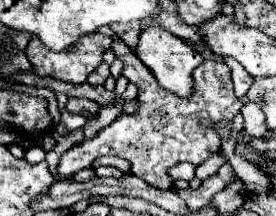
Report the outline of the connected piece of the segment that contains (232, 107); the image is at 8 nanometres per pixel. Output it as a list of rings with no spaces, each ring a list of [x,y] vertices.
[[[113,41],[111,49],[115,57],[123,61],[121,75],[127,77],[129,83],[135,83],[139,87],[137,113],[119,117],[113,125],[103,129],[95,139],[83,141],[81,145],[63,153],[59,161],[59,175],[61,177],[75,175],[79,169],[89,167],[101,155],[117,155],[129,161],[131,171],[147,185],[157,189],[171,189],[171,177],[167,173],[171,167],[183,161],[201,165],[205,159],[209,159],[215,151],[221,149],[221,137],[213,129],[205,129],[199,121],[233,119],[239,113],[243,103],[233,93],[231,69],[223,61],[215,61],[215,59],[203,61],[193,71],[193,93],[189,97],[177,97],[171,91],[159,87],[151,69],[145,67],[145,63],[141,63],[135,51],[129,49],[123,41]]]

